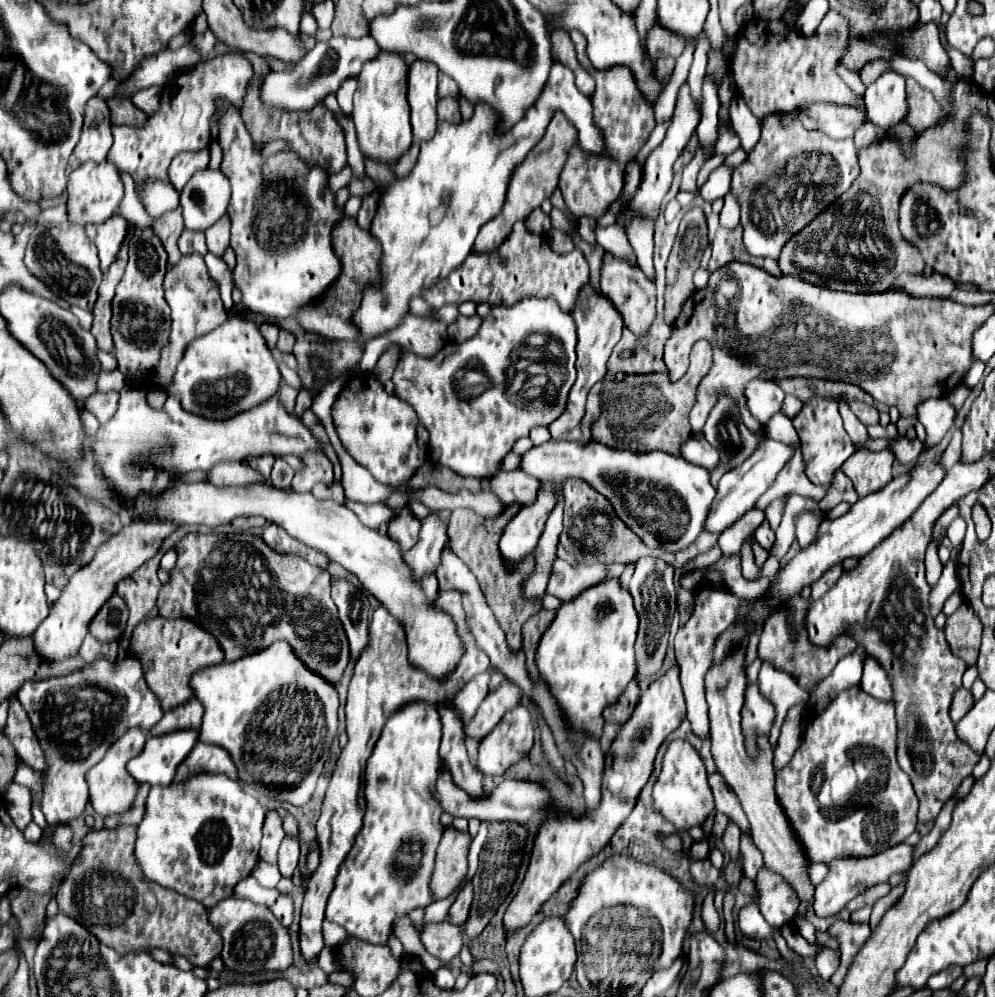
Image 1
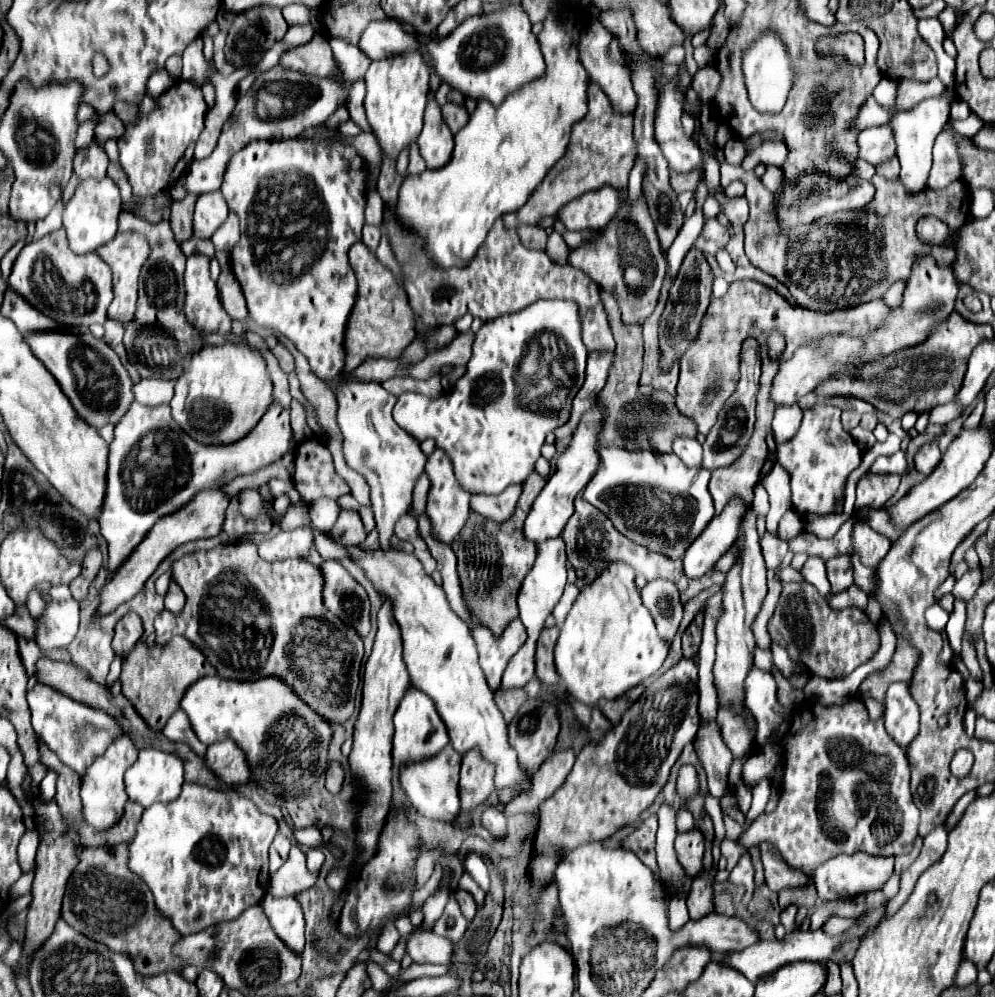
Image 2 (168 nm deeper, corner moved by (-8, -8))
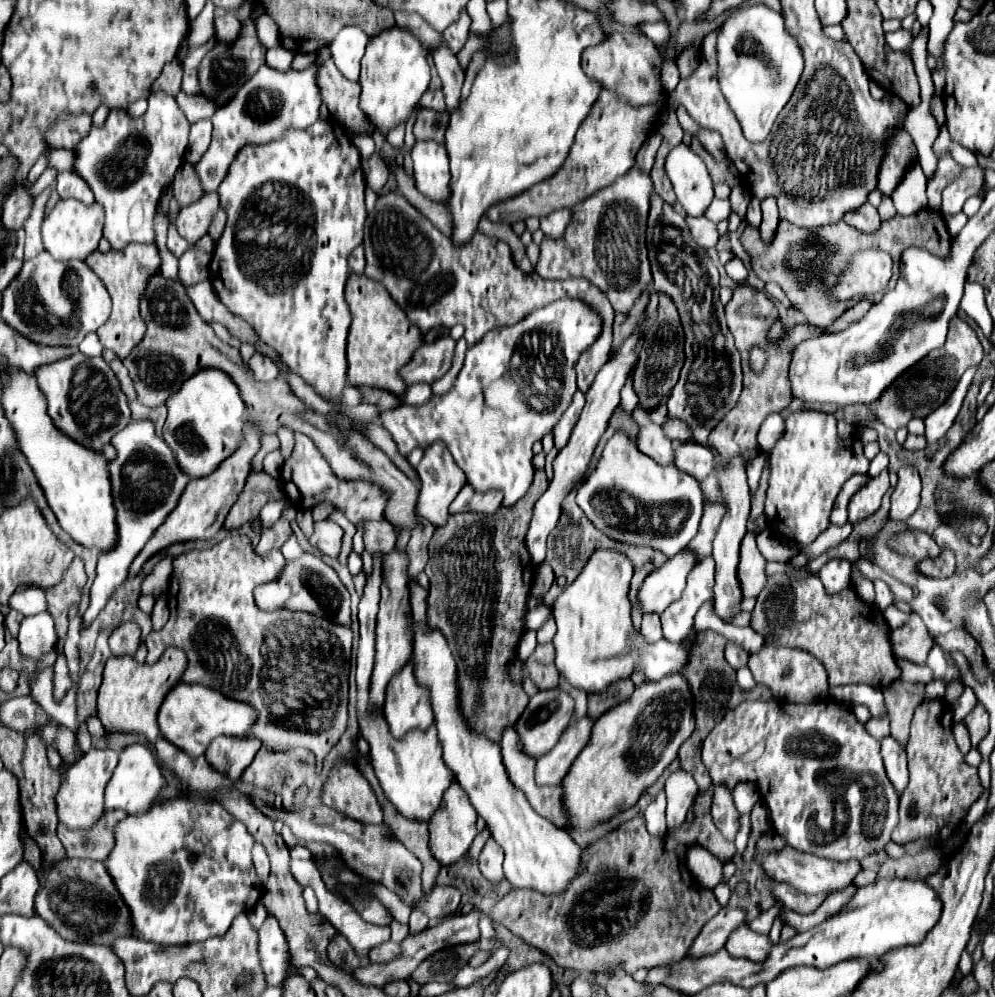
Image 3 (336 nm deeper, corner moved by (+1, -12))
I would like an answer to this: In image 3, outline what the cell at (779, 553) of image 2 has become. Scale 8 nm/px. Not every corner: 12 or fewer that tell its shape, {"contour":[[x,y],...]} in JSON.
{"contour":[[755,532],[741,544],[739,580],[745,598],[757,596],[767,582],[767,560]]}

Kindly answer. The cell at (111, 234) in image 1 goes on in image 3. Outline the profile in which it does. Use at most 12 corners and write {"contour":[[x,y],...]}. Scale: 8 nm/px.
{"contour":[[155,244],[95,250],[85,262],[113,298],[97,330],[125,358],[145,334],[139,298],[159,272]]}

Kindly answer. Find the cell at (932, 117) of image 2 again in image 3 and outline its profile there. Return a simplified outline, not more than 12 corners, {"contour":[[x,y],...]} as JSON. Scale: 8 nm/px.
{"contour":[[919,162],[891,194],[897,214],[927,208],[927,178]]}

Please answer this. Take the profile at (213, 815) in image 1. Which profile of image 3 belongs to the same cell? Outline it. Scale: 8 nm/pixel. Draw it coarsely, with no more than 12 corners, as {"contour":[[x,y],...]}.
{"contour":[[161,800],[105,866],[155,944],[223,936],[263,884],[219,804]]}

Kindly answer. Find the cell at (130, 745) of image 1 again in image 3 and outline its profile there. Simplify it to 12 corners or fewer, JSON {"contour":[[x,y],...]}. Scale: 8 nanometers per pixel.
{"contour":[[91,748],[67,768],[55,796],[71,830],[105,812],[103,792],[119,762]]}

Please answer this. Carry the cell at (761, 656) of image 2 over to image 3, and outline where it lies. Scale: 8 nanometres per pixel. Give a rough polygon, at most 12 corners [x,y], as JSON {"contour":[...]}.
{"contour":[[727,644],[725,658],[737,670],[747,666],[749,654],[737,644]]}

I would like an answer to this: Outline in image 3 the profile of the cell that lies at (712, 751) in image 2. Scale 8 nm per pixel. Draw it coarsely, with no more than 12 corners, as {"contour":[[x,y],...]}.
{"contour":[[713,784],[711,816],[727,840],[735,840],[739,812],[731,792]]}

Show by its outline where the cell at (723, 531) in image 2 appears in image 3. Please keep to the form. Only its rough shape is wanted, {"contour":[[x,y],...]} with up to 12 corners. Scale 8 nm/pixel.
{"contour":[[683,550],[649,574],[639,590],[643,612],[681,598],[697,554]]}

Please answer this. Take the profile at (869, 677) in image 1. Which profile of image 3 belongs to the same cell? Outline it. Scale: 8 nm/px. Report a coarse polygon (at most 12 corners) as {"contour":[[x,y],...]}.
{"contour":[[891,734],[881,740],[889,780],[903,792],[909,780],[907,754]]}

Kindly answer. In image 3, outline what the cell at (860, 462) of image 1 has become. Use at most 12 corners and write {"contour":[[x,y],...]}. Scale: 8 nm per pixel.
{"contour":[[889,474],[871,478],[849,502],[849,522],[859,524],[881,506]]}

